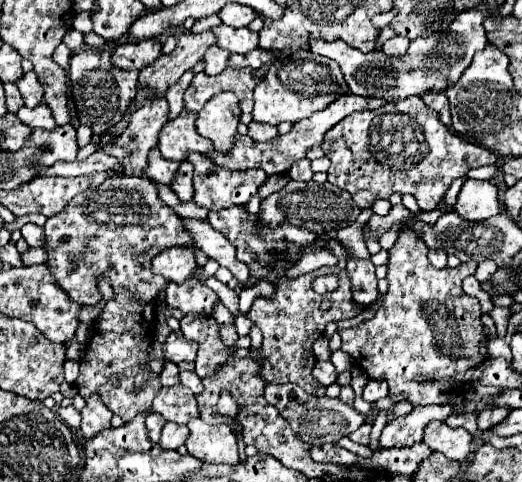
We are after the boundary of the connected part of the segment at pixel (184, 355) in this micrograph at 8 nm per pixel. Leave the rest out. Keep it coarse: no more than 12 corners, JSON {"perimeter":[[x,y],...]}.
{"perimeter":[[172,332],[164,342],[164,356],[174,364],[194,362],[196,342]]}

